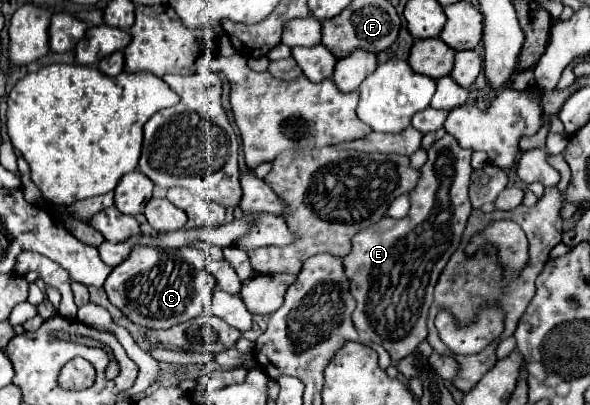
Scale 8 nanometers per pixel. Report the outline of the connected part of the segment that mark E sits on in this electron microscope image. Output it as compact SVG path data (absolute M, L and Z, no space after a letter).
M445 135L429 149L429 159L421 167L421 177L417 187L409 193L411 211L403 219L383 217L379 225L363 229L353 237L353 247L347 257L343 257L343 267L351 283L351 293L357 299L357 309L353 321L357 331L363 331L373 343L379 343L387 349L391 359L397 363L415 351L417 345L427 337L427 315L433 303L433 287L447 265L451 253L459 247L467 217L471 215L469 203L469 177L471 177L471 151L459 149L451 135Z

